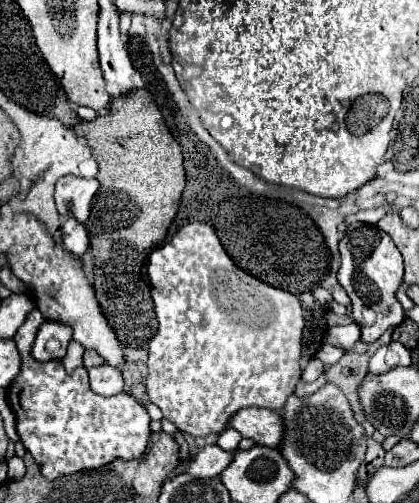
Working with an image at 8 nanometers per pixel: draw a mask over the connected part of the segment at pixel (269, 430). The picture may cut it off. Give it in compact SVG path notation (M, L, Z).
M245 407L231 417L229 427L239 431L243 437L253 439L257 445L267 447L277 447L283 437L281 415L271 409Z

